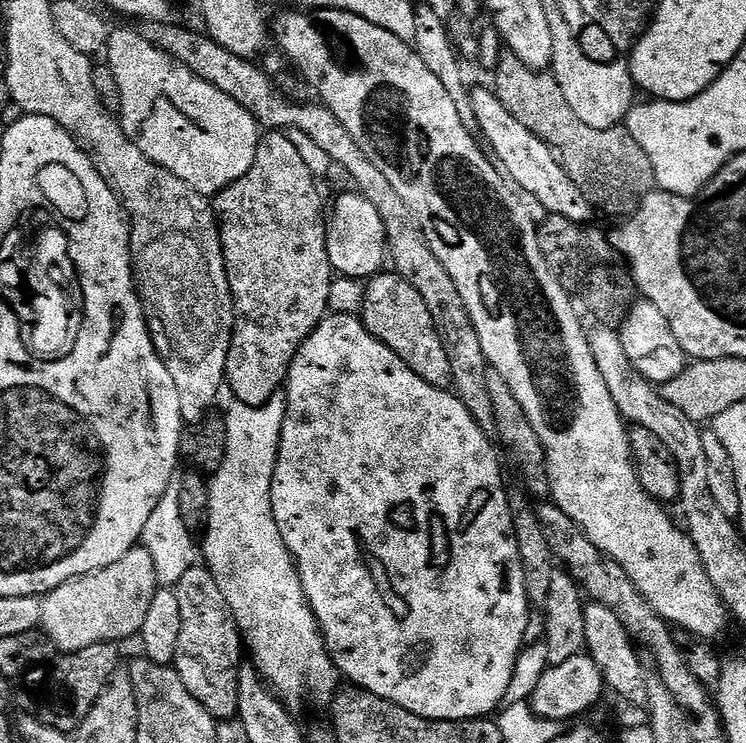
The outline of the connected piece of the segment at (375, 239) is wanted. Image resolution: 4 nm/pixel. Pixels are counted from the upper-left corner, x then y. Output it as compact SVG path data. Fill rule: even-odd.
M361 194L337 195L336 209L328 220L328 253L333 269L349 280L367 281L386 264L386 239L382 218Z

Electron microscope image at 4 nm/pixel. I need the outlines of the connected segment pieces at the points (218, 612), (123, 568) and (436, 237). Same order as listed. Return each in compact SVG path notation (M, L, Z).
M197 566L186 571L174 587L178 610L182 610L182 630L174 667L182 683L217 722L231 720L238 713L238 678L242 661L242 637L234 614L218 590L207 567Z
M137 546L118 558L118 562L47 593L40 628L64 654L95 644L121 642L139 633L157 591L154 561L143 546Z
M337 8L288 10L288 13L277 22L276 28L274 24L274 40L280 43L285 58L292 60L293 66L304 75L305 82L320 95L317 96L319 103L326 105L338 117L338 122L342 122L342 126L346 126L347 133L361 147L362 153L366 154L374 166L382 170L387 181L394 186L406 206L416 213L416 218L425 232L426 241L429 242L430 250L445 266L462 296L466 310L469 311L470 321L478 332L479 341L482 342L482 350L485 351L489 369L502 374L502 378L506 378L510 390L514 390L514 398L518 398L522 410L526 410L526 418L530 418L530 426L534 426L534 434L538 434L538 438L542 442L548 470L551 503L568 514L585 532L586 537L590 538L590 542L604 556L613 560L626 572L627 578L630 578L637 590L641 592L642 598L657 612L661 619L667 621L673 629L681 628L682 631L689 632L692 638L699 638L704 642L715 641L715 636L720 636L727 630L728 620L730 624L728 605L718 594L714 582L710 582L710 574L706 574L706 566L702 566L702 558L687 531L677 521L676 525L668 517L668 512L664 509L667 507L661 501L650 498L650 494L646 494L646 490L642 490L642 482L638 482L636 466L632 463L632 451L628 441L629 425L620 415L618 406L614 406L614 398L610 398L610 390L606 390L606 382L598 370L598 362L594 362L594 354L588 341L588 332L580 325L580 316L576 313L571 298L568 297L571 296L569 289L561 286L558 278L554 278L554 274L550 274L550 266L546 266L546 258L542 258L542 250L538 250L537 221L535 219L532 221L531 214L524 209L523 202L519 200L521 197L518 195L517 189L505 179L501 169L489 159L485 149L478 143L477 137L462 122L462 118L459 117L458 110L454 106L454 101L450 98L450 94L446 94L446 86L442 86L442 82L438 82L438 77L426 67L426 62L422 62L422 58L416 53L409 41L390 34L390 30L386 30L382 26L374 26L374 22L366 22L366 18L362 18L358 14L350 14Z

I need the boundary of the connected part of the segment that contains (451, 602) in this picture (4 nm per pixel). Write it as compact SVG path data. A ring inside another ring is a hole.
M329 314L308 335L288 371L286 399L288 409L276 450L276 465L272 479L274 522L278 522L278 534L282 534L282 542L290 550L292 560L296 564L302 590L306 594L309 606L312 607L312 613L318 622L320 632L324 635L324 644L328 647L330 658L336 663L336 671L349 685L374 694L378 698L386 698L398 706L402 706L402 710L410 710L410 714L418 714L427 720L479 720L491 717L504 704L506 690L510 690L510 682L514 678L514 666L526 644L524 635L528 632L528 611L530 611L526 582L522 578L522 558L518 554L514 508L508 505L508 492L504 489L504 476L500 473L501 457L498 455L497 445L488 440L486 434L479 428L478 422L474 420L459 397L451 391L430 386L430 382L418 378L418 374L414 374L414 370L410 370L410 366L406 366L406 362L402 362L402 358L398 358L398 354L394 354L394 350L390 350L390 346L386 346L381 340L374 338L374 334L370 334L370 330L366 330L363 319L356 314Z

